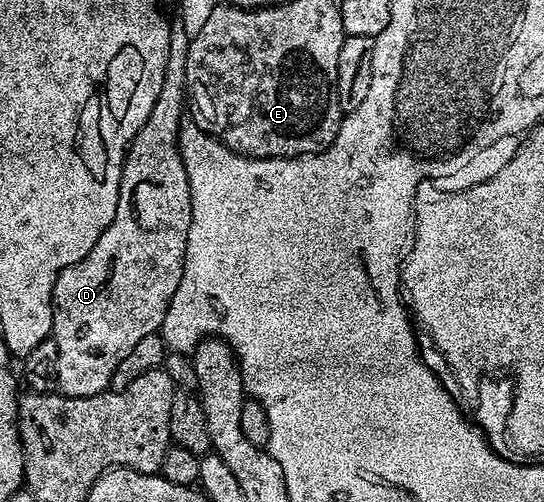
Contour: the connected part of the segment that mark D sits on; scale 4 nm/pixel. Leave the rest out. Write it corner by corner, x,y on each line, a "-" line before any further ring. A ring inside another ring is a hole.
180,19
174,20
169,27
169,50
167,51
167,67
163,75
163,87
159,89
159,99
155,99
155,107
151,107
151,115
147,115
147,123
143,123
143,127
139,127
139,131
135,135
135,139
129,144
129,149
125,152
125,166
121,172
121,182
119,183
119,203
115,207
115,219
111,219
111,223
99,235
99,239
95,243
95,247
91,247
91,251
87,251
87,255
83,255
83,259
79,259
79,263
75,263
71,267
67,267
55,279
55,287
53,288
53,332
51,340
55,343
55,347
59,351
59,379
57,380
57,389
64,393
66,397
90,397
96,393
104,393
113,384
113,376
119,367
119,363
123,363
123,359
127,359
127,355
131,355
131,350
135,347
135,343
140,343
141,340
147,339
147,335
157,333
160,330
163,319
167,315
167,307
171,296
171,277
169,281
169,265
178,264
179,261
179,235
183,235
191,227
191,187
187,183
187,171
183,167
183,159
181,158
181,148
177,145
177,135
183,124
183,116
187,111
187,90
185,88
185,72
187,71
187,51
189,50
190,35
184,29

